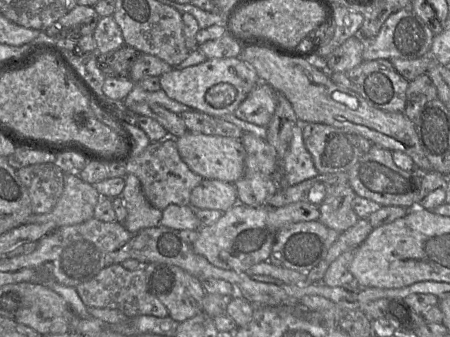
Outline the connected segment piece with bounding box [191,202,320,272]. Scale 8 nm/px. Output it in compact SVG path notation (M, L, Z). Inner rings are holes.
M296 202L278 208L250 207L237 203L222 213L215 223L201 227L198 238L191 246L196 254L204 256L218 268L247 272L251 266L268 261L277 232L282 227L296 222L315 221L319 216L319 207L307 202Z

